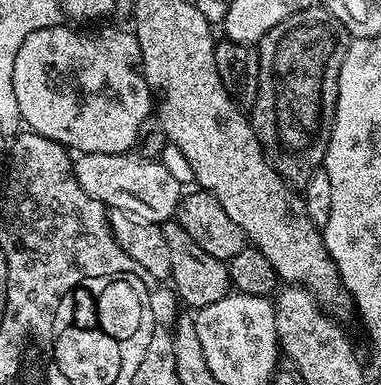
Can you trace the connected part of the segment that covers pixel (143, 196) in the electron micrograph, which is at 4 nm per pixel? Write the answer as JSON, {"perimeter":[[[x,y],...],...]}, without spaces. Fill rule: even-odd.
{"perimeter":[[[83,153],[74,160],[73,173],[77,177],[79,187],[83,187],[83,191],[87,191],[87,195],[103,202],[110,200],[109,173],[113,173],[114,179],[117,180],[117,186],[113,189],[112,208],[122,209],[123,212],[134,215],[145,215],[145,212],[149,209],[149,200],[157,201],[160,197],[162,203],[169,208],[169,211],[176,210],[183,196],[182,186],[161,165],[160,160],[143,161],[136,155]]]}

